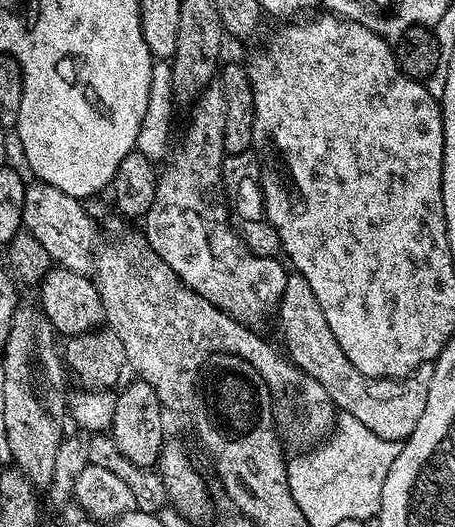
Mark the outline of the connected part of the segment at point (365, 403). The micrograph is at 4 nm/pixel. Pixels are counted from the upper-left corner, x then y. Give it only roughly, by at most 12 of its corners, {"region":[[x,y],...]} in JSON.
{"region":[[309,280],[279,302],[286,357],[385,440],[421,424],[434,362],[406,378],[349,364]]}

